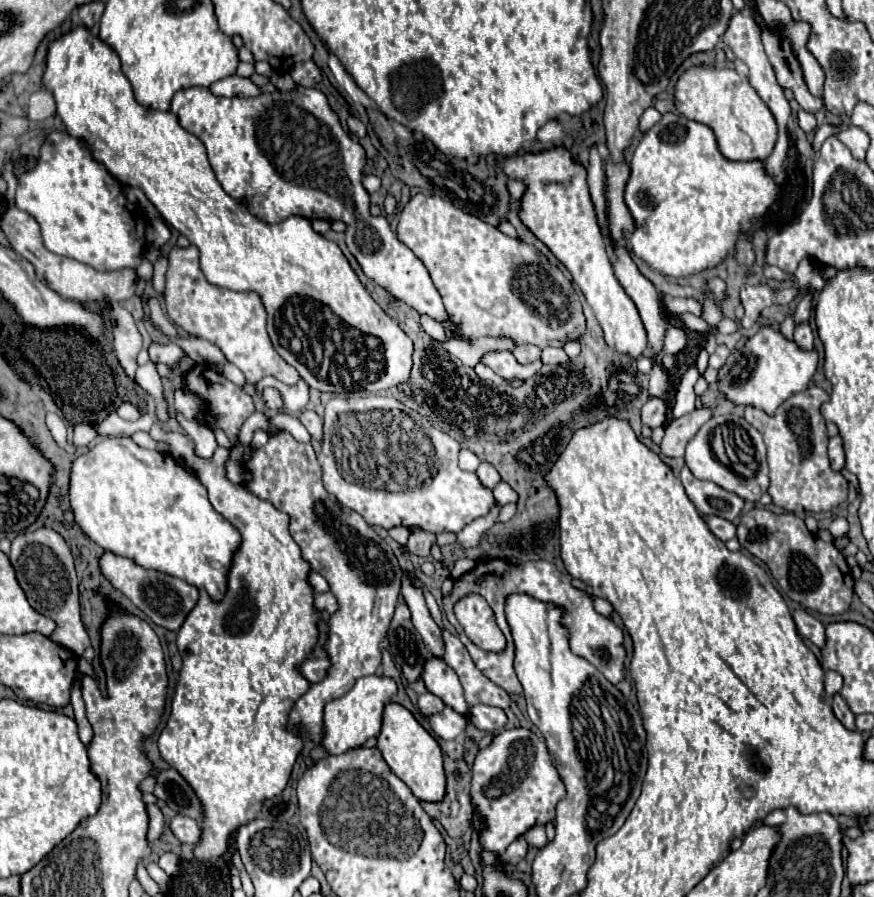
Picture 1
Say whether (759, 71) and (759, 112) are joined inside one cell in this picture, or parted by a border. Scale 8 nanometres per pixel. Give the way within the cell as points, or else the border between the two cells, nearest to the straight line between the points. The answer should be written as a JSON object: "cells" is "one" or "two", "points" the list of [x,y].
{"cells":"two","points":[[745,75],[748,77],[749,83],[754,87],[754,90],[760,95],[760,98],[768,105],[777,122],[778,139],[772,153],[765,160]]}

